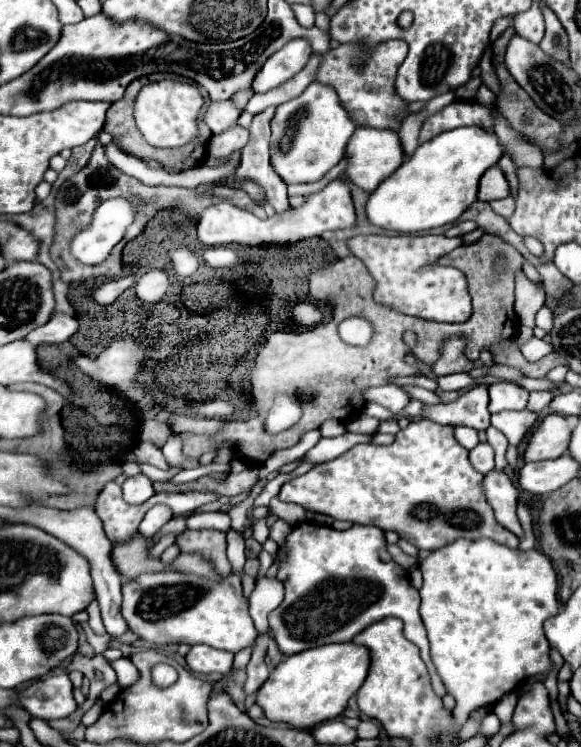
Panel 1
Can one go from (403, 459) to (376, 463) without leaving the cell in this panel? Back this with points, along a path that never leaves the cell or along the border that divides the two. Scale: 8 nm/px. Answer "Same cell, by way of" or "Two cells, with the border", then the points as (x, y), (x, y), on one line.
Same cell, by way of (389, 462)

